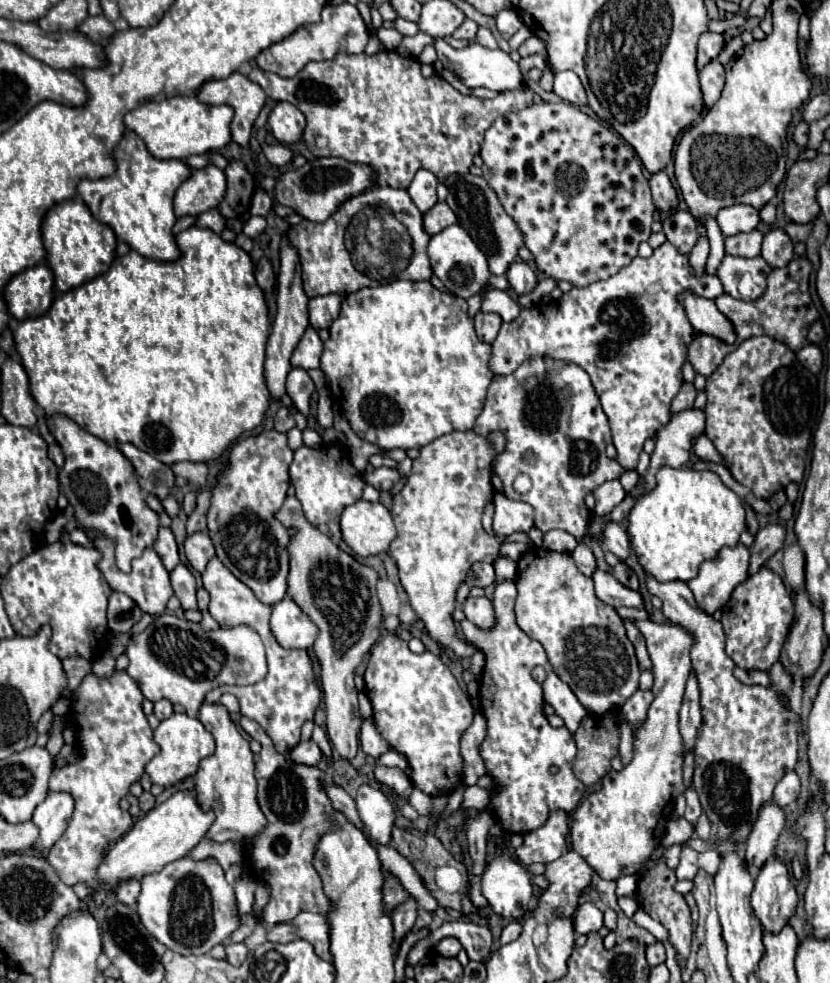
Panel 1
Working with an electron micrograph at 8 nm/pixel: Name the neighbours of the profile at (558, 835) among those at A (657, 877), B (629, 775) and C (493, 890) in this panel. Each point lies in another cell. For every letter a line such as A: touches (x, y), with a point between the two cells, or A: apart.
A: apart
B: touches (569, 824)
C: touches (519, 862)

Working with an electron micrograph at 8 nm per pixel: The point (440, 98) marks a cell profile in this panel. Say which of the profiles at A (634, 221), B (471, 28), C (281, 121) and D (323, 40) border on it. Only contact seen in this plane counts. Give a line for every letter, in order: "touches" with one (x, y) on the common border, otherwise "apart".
A: touches (496, 118)
B: apart
C: touches (300, 111)
D: touches (306, 64)

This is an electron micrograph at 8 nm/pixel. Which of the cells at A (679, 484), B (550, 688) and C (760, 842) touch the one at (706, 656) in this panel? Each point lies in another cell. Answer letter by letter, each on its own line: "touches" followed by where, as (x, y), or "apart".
A: touches (665, 581)
B: apart
C: touches (755, 819)

